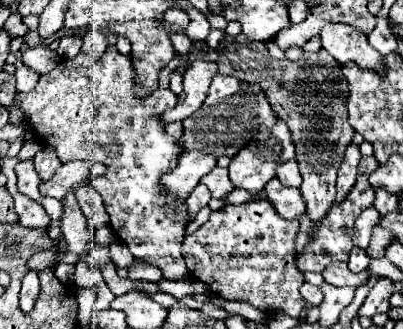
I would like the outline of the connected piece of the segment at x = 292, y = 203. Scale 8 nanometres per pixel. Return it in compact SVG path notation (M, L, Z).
M272 178L264 186L264 192L266 192L266 200L274 206L274 210L278 212L278 216L282 216L286 220L292 220L292 218L296 218L298 214L304 212L302 196L300 196L298 188L282 186L278 178Z

